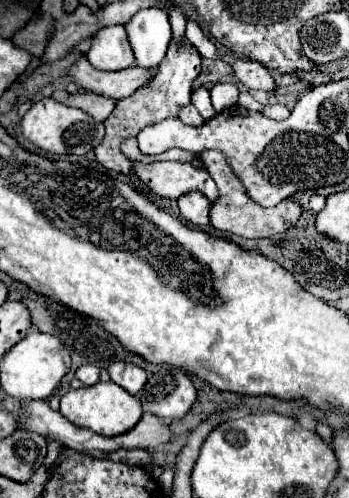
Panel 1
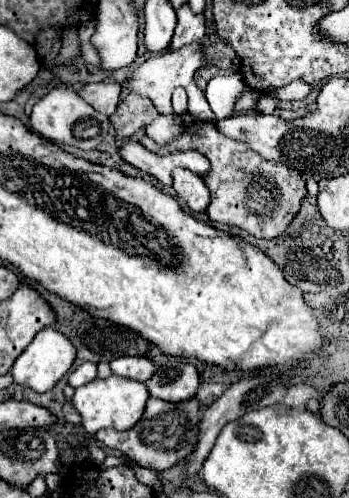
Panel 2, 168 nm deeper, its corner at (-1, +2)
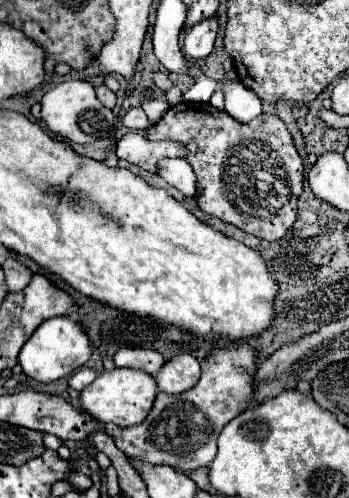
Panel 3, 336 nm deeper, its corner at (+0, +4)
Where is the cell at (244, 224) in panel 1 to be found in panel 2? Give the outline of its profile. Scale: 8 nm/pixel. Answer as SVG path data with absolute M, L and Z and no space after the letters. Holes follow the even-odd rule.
M189 114L183 120L191 132L165 148L157 148L157 144L153 144L153 140L149 140L147 136L143 136L139 142L149 152L161 156L185 152L185 150L197 150L203 156L207 156L207 160L211 162L211 170L203 178L211 192L211 204L207 208L207 216L213 222L247 230L255 238L279 236L291 224L291 220L301 208L301 200L307 194L301 174L289 172L289 168L285 168L283 164L269 164L267 160L261 160L261 156L257 156L247 144L221 136L215 130L213 122L197 122Z

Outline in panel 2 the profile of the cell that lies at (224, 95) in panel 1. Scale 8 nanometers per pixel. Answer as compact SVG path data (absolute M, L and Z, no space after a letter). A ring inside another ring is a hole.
M239 72L217 74L209 80L209 84L205 88L205 96L207 96L211 110L221 120L221 118L229 118L233 114L235 102L245 90L247 90L247 84L243 82Z

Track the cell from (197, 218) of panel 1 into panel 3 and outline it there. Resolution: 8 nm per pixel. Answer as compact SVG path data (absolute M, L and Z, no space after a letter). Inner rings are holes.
M162 158L158 162L156 174L164 178L170 186L178 188L184 196L196 194L196 178L192 166L184 158Z

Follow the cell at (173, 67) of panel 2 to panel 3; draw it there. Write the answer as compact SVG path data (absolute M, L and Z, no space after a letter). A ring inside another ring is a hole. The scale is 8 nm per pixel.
M216 16L200 20L196 26L192 26L186 32L186 42L182 48L184 56L192 62L206 58L214 50L216 34L218 34L218 18Z

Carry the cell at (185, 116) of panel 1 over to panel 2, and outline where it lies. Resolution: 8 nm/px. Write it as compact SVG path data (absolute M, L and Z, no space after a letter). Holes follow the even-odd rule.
M175 88L173 92L173 112L179 118L187 114L187 92L183 88Z

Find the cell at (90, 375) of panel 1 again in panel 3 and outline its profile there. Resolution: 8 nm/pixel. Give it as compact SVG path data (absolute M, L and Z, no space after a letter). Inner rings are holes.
M84 366L84 368L80 368L80 370L76 370L76 372L72 374L72 378L68 380L68 384L70 384L70 388L82 392L88 384L94 382L94 378L96 378L96 372L94 372L92 368Z

